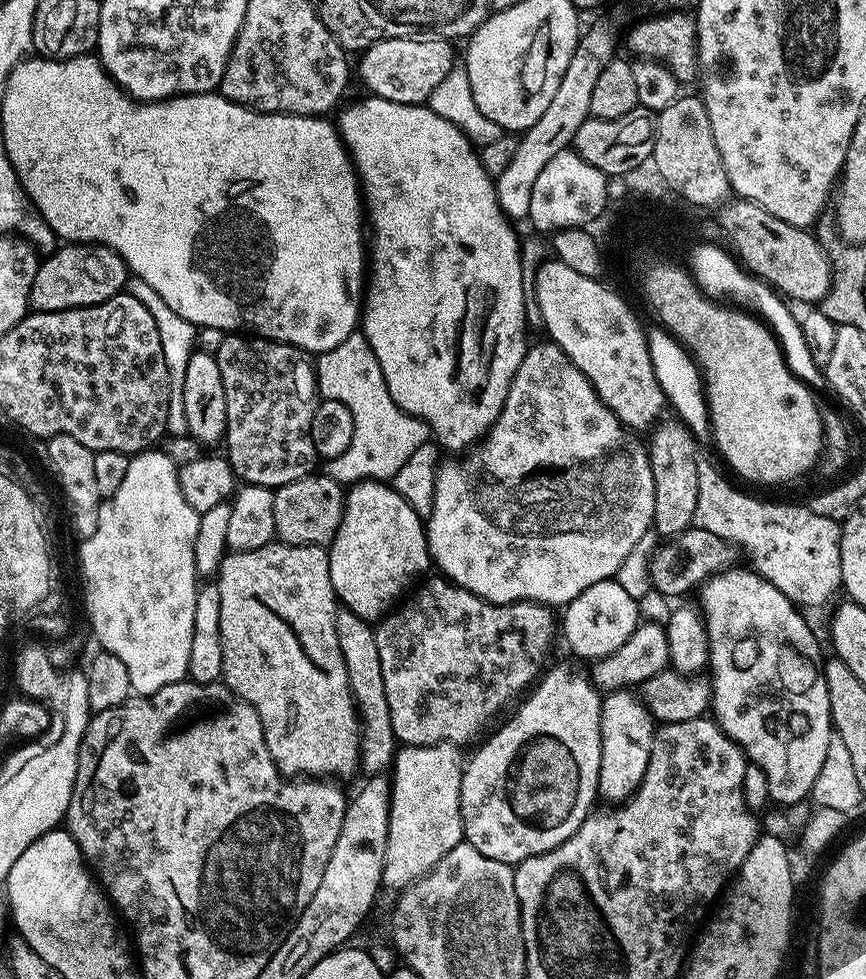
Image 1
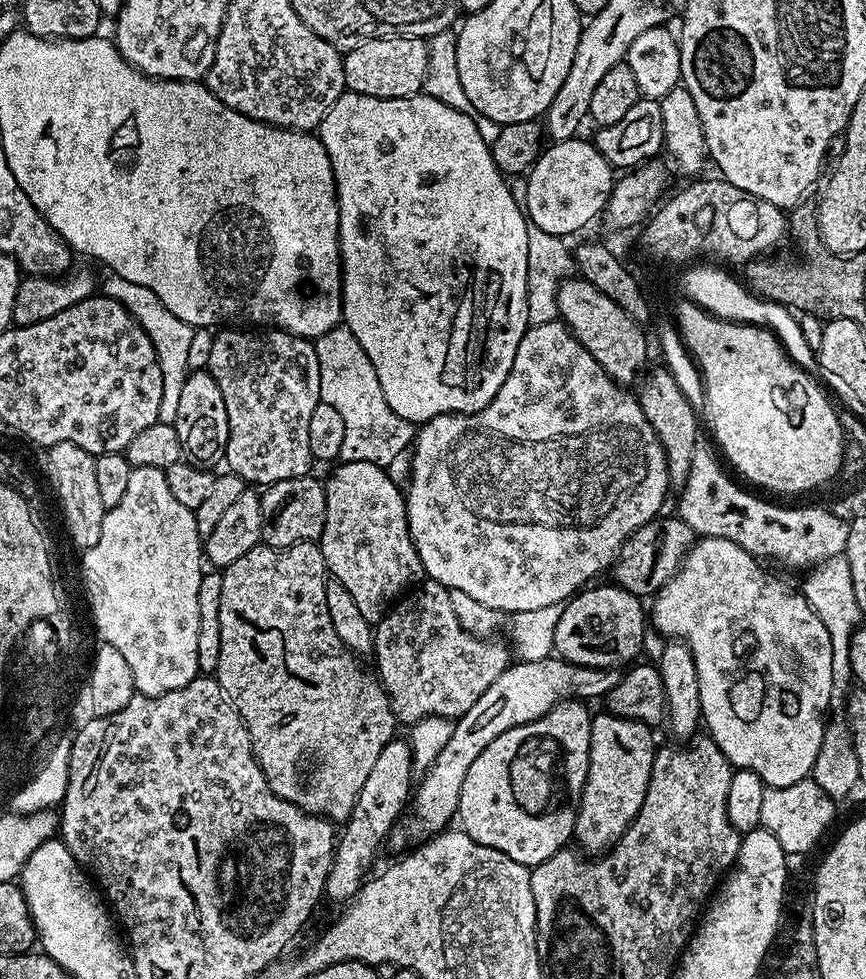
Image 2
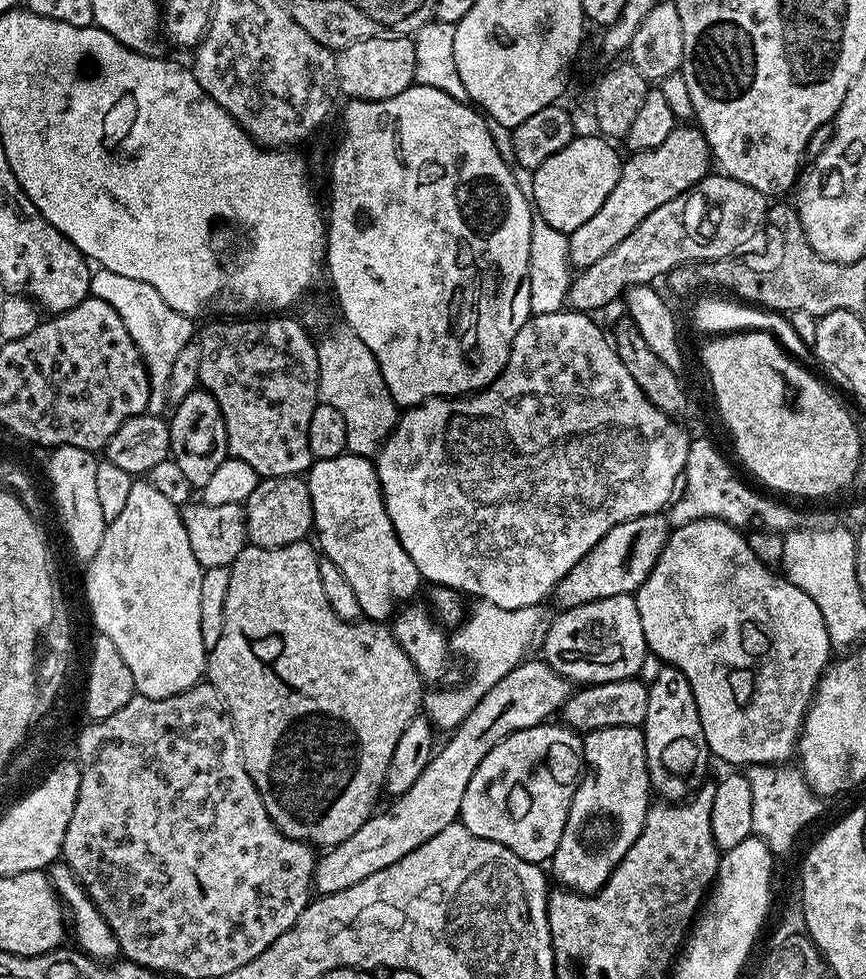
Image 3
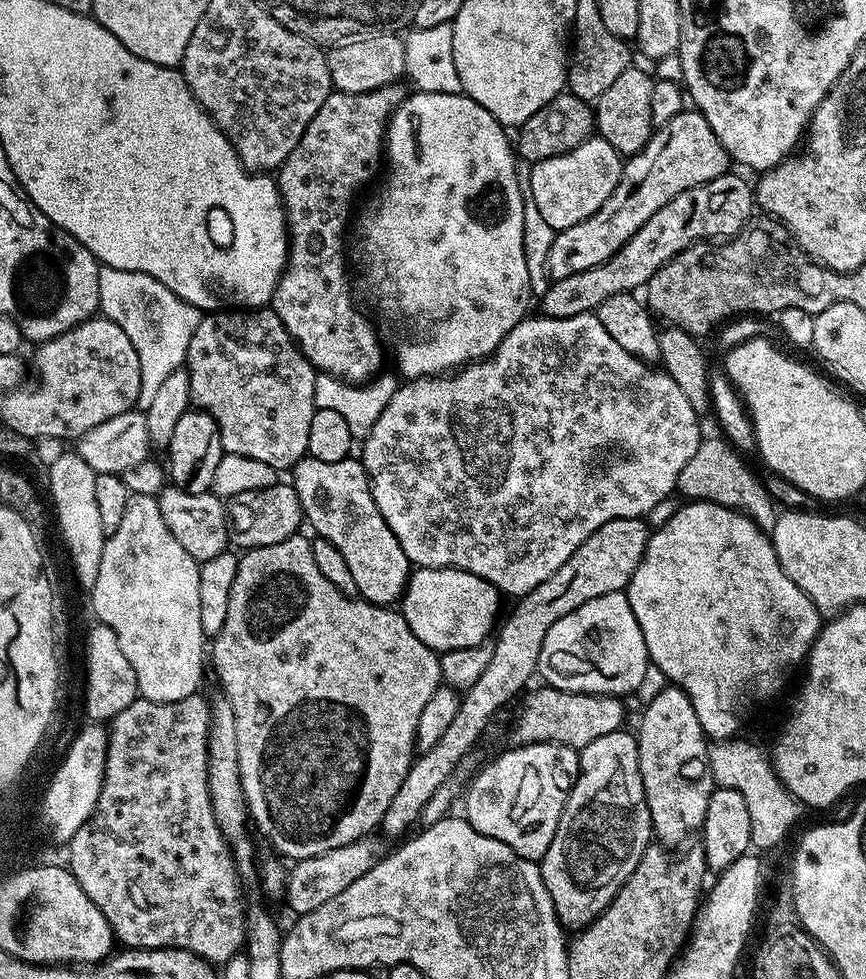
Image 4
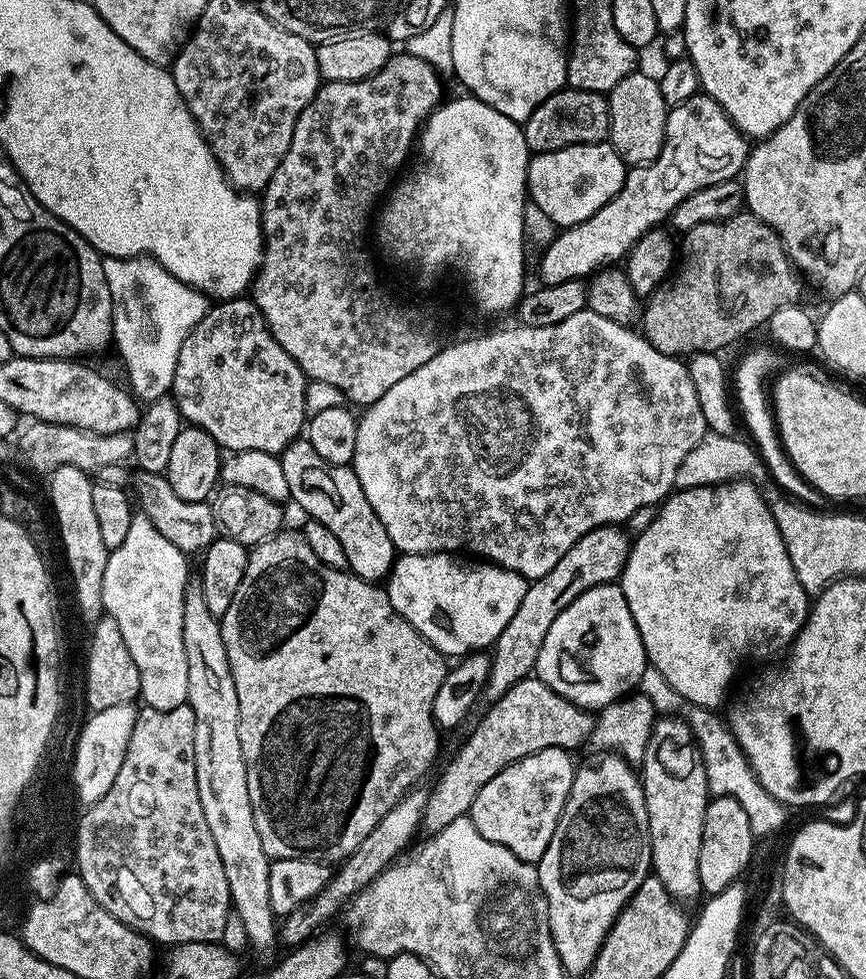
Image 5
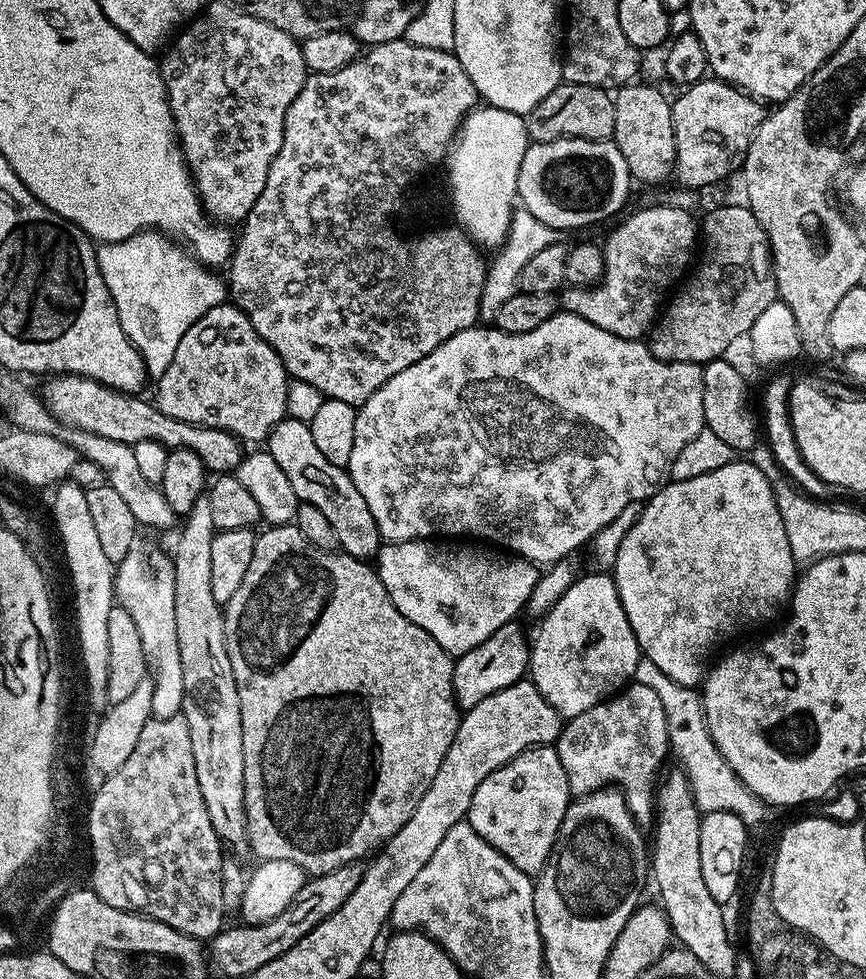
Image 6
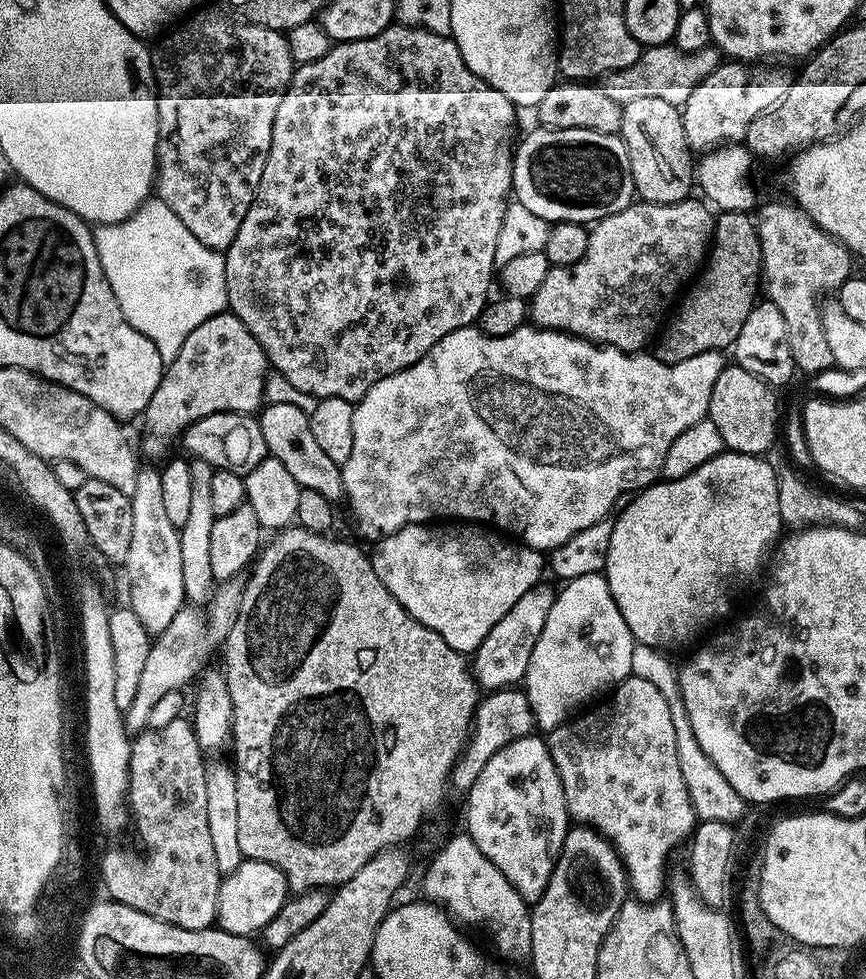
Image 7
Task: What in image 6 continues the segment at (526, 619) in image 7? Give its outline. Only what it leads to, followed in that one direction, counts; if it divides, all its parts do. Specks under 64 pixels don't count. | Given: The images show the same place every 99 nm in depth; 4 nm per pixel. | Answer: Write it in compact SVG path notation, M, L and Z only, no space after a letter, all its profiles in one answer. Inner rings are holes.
M513 622L494 630L486 642L474 646L474 650L455 657L452 666L452 689L456 695L456 707L467 710L478 706L482 698L514 686L514 682L525 679L530 668L530 640L524 637L524 628L520 622Z

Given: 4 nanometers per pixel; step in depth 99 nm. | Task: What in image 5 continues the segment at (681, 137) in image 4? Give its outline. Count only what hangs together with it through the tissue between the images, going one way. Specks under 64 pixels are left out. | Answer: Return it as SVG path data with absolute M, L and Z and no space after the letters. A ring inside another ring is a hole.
M697 94L686 98L686 102L671 105L666 118L666 134L664 145L658 154L649 164L638 164L629 167L624 173L624 184L620 187L620 193L598 214L594 214L586 222L578 222L574 226L557 231L556 239L550 241L543 249L544 257L540 260L541 285L561 284L571 280L584 280L593 274L623 261L631 252L633 246L657 226L671 217L674 209L684 201L690 194L698 190L706 190L706 186L714 186L718 182L735 180L743 173L744 163L748 160L750 151L749 137L739 132L736 123L728 117L714 102L714 98L703 94Z

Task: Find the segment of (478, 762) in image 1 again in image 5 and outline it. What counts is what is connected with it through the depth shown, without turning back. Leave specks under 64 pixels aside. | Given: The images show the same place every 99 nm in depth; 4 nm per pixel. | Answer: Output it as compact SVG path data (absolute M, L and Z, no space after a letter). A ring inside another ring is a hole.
M547 748L515 760L506 770L494 774L478 790L478 798L472 803L470 819L478 834L490 838L490 842L498 842L498 846L506 846L510 854L527 864L539 864L542 854L546 854L546 846L550 846L550 838L554 838L558 818L570 794L574 775L572 756L571 751L562 748Z

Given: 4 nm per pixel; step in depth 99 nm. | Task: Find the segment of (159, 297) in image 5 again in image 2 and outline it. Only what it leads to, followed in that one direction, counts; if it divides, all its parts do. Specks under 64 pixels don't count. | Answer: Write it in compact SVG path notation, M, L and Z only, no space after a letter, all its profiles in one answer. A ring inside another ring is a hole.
M115 274L105 275L102 280L103 295L116 300L146 330L154 350L158 354L158 366L162 366L162 402L158 405L158 421L166 424L176 423L178 414L178 397L182 394L182 382L186 382L190 371L186 357L190 350L190 338L194 331L192 325L182 322L178 314L170 314L166 306L146 286L138 286L138 282L126 282L126 278Z

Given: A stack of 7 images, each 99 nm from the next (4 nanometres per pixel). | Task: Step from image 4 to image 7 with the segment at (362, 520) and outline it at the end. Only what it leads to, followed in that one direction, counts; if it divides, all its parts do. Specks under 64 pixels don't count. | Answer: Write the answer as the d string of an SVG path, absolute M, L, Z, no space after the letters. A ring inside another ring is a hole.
M268 404L259 413L260 429L262 438L266 438L271 459L282 462L286 470L298 482L301 488L318 490L322 498L336 502L344 495L344 483L340 473L341 465L330 462L330 457L318 447L318 441L310 430L308 413L298 410L298 406L289 404Z

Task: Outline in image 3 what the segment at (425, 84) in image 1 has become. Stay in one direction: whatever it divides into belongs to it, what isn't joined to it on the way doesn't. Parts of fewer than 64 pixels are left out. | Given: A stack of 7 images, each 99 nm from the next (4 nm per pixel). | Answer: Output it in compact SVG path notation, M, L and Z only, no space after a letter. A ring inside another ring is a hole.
M407 36L398 38L366 38L335 53L336 87L345 92L348 100L385 100L402 94L412 87L414 74L414 46Z

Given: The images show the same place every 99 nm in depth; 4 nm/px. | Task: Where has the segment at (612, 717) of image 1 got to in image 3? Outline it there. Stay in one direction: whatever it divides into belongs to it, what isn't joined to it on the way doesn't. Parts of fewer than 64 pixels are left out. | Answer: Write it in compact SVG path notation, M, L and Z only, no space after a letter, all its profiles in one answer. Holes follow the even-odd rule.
M610 726L589 732L582 740L582 760L587 771L576 785L576 793L570 802L570 814L566 814L566 830L562 830L562 842L558 842L558 850L554 850L550 867L556 875L557 885L574 892L591 894L607 882L610 874L614 874L618 862L626 858L626 850L638 842L638 834L642 834L642 826L646 822L650 807L650 785L643 731L639 727Z

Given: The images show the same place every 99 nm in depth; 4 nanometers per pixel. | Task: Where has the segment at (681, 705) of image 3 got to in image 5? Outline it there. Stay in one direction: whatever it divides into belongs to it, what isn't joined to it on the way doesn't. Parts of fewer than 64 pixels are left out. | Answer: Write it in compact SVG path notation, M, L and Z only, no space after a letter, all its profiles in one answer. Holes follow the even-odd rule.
M664 714L657 719L638 775L646 798L651 871L678 902L699 901L702 889L698 878L698 850L702 850L702 822L706 818L710 793L700 748L692 728L679 715Z

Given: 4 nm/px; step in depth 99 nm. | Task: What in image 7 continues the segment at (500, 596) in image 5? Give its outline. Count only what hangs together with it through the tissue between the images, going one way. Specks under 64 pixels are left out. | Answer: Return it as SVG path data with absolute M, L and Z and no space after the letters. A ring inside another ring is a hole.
M475 522L408 524L405 528L398 529L394 534L385 536L384 539L379 541L373 548L376 549L371 549L370 559L374 566L374 574L378 574L382 586L386 586L386 590L390 590L390 594L394 594L394 598L398 598L400 605L418 622L422 622L422 626L434 630L454 650L465 654L471 654L475 652L478 646L482 646L482 638L486 638L486 634L490 634L490 630L494 630L494 626L498 626L498 622L502 622L502 617L505 614L510 614L510 606L514 606L514 602L518 602L518 598L522 598L522 594L526 594L526 590L530 590L536 584L541 583L543 576L540 575L546 572L546 560L542 555L541 549L531 548L529 544L519 543L515 539L493 530L491 527Z

